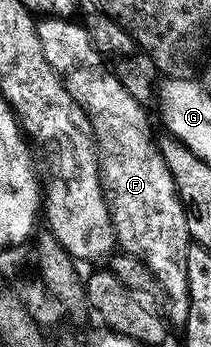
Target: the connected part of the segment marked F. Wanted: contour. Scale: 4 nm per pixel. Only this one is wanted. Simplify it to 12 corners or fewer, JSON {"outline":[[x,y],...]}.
{"outline":[[35,26],[93,127],[118,248],[186,322],[187,217],[148,110],[87,30]]}

